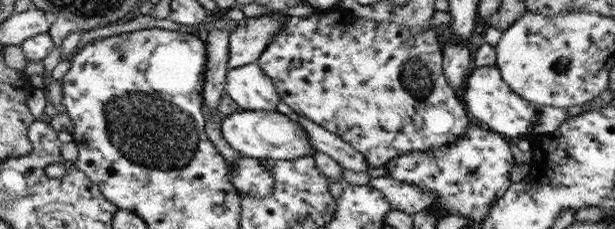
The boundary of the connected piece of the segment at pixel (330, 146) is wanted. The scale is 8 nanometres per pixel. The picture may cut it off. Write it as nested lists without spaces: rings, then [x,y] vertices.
[[[299,116],[297,121],[298,124],[302,124],[302,130],[306,132],[310,145],[315,151],[322,151],[323,154],[335,159],[342,168],[350,169],[350,171],[366,172],[370,168],[366,158],[349,143],[346,143],[341,135],[323,129],[306,117]]]

